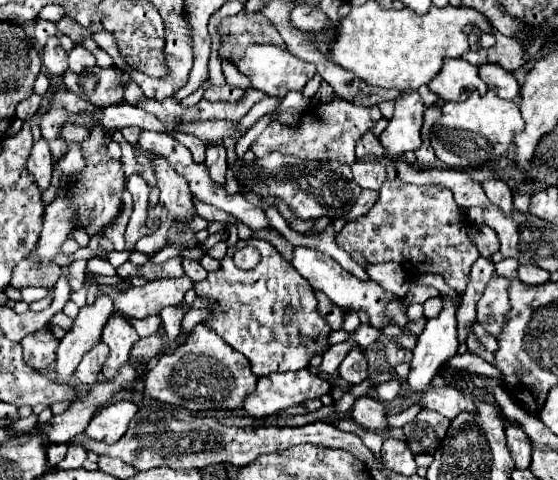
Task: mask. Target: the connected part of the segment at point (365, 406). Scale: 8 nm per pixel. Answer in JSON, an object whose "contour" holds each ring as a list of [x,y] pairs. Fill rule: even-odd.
{"contour":[[[359,397],[353,405],[353,419],[363,425],[369,431],[387,431],[387,417],[385,417],[385,409],[379,401],[371,399],[371,397]]]}

